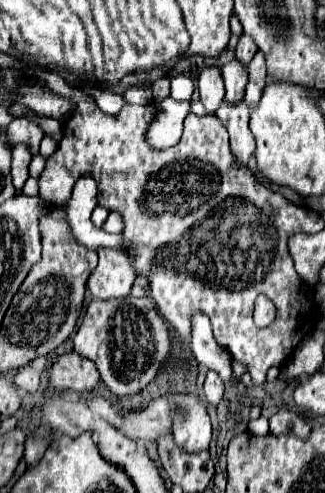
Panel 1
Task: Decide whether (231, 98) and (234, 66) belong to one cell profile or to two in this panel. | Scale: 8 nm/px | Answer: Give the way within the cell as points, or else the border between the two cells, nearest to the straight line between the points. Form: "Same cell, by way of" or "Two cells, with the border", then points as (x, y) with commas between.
Same cell, by way of (232, 82)

